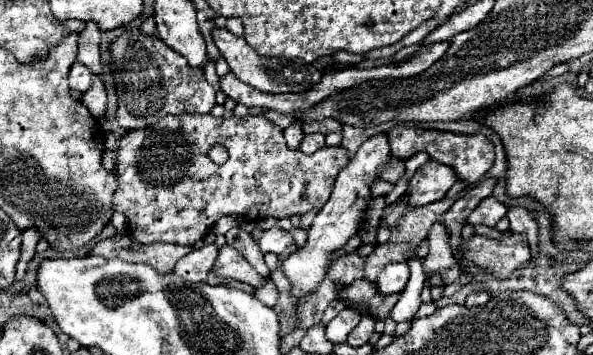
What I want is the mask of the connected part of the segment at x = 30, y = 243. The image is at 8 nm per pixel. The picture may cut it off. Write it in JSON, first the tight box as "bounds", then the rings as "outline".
{"bounds":[16,229,40,279],"outline":[[[34,229],[20,231],[20,235],[22,235],[22,253],[20,253],[20,259],[22,259],[22,261],[20,261],[18,271],[16,271],[16,277],[18,277],[18,279],[22,279],[24,269],[26,269],[26,263],[34,257],[34,253],[36,253],[36,243],[38,243],[38,239],[40,239],[38,231],[34,231]]]}

